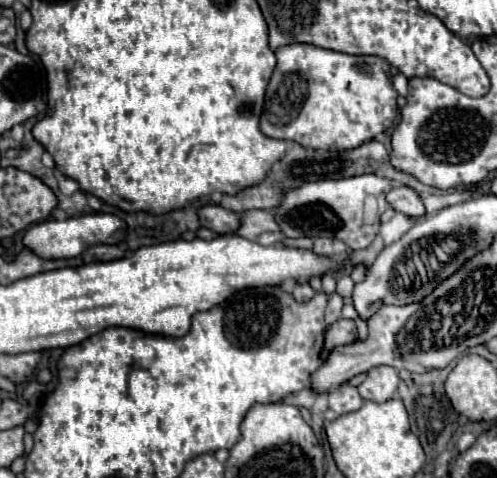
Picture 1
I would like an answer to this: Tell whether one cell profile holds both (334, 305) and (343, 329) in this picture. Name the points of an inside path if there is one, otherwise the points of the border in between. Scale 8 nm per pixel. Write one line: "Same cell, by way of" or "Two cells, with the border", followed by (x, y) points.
Two cells, with the border (327, 325), (333, 324), (335, 321), (338, 321), (340, 318), (343, 317)

